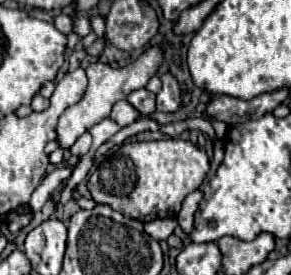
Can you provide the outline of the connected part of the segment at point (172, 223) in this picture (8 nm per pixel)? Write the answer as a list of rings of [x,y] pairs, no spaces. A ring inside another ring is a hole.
[[[165,218],[165,220],[153,220],[153,222],[147,222],[145,224],[145,232],[155,238],[155,240],[167,240],[173,230],[177,226],[177,220],[175,218]]]

